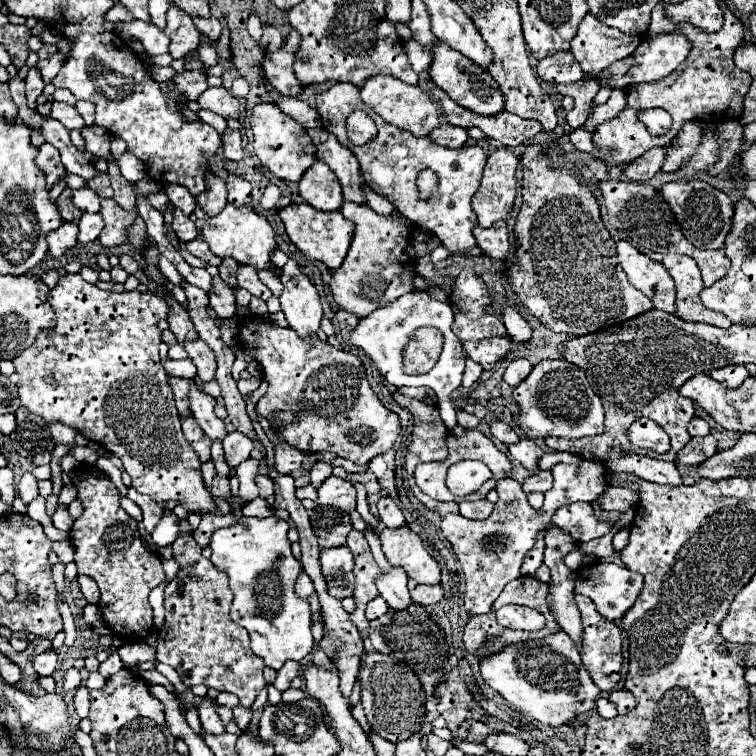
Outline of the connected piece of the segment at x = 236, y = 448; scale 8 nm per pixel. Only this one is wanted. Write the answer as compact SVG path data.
M229 432L227 440L223 440L223 450L225 450L225 460L231 466L231 476L235 474L235 468L249 458L253 450L253 440L241 432Z

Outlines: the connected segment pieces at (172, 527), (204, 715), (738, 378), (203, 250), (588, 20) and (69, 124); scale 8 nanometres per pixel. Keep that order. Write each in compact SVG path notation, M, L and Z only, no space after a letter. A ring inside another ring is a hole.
M165 512L151 533L151 538L155 546L164 547L173 544L177 534L179 534L179 518L173 512Z
M203 700L203 704L199 706L199 718L201 718L201 726L207 734L225 734L225 724L221 722L221 718L217 716L211 700Z
M725 366L725 368L717 368L709 372L717 382L721 382L727 388L739 388L743 384L743 380L749 376L745 366Z
M195 238L195 240L187 242L185 246L187 246L187 250L189 250L193 256L201 258L201 260L203 260L203 262L207 262L207 264L213 264L213 266L219 266L219 264L221 264L221 258L219 258L219 256L215 256L215 254L207 248L207 244L203 244L203 240L201 240L201 238Z
M585 14L579 22L577 34L571 40L571 54L583 72L599 74L613 62L627 58L641 44L639 36L627 36L617 28L599 22L595 16Z
M53 102L53 110L51 110L51 118L59 120L67 130L81 130L85 126L83 118L79 116L79 112L69 106L69 104L63 104L63 102Z

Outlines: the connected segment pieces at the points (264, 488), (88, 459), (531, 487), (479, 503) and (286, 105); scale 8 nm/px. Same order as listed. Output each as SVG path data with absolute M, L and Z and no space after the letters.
M257 476L255 482L257 482L257 486L259 486L259 496L261 496L261 498L267 498L267 496L271 496L271 494L275 492L275 490L273 490L273 480L271 480L269 476Z
M75 446L70 453L76 458L81 465L93 466L99 458L99 452L88 446Z
M543 472L535 474L535 476L529 476L525 482L523 482L523 490L525 492L545 492L549 490L549 484L543 486Z
M481 498L481 500L475 500L475 502L461 502L459 512L465 518L483 520L483 518L487 518L491 514L491 502L487 498Z
M275 92L275 104L279 106L281 112L289 114L291 118L295 118L297 122L301 122L305 128L315 128L319 126L319 114L315 112L315 108L311 108L307 102L291 98L291 96L281 96L279 92Z

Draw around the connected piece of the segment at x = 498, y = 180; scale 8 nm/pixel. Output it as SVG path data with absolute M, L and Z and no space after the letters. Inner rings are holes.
M497 148L489 154L483 180L471 202L481 228L489 228L491 224L511 216L517 188L517 164L519 160L509 148Z

